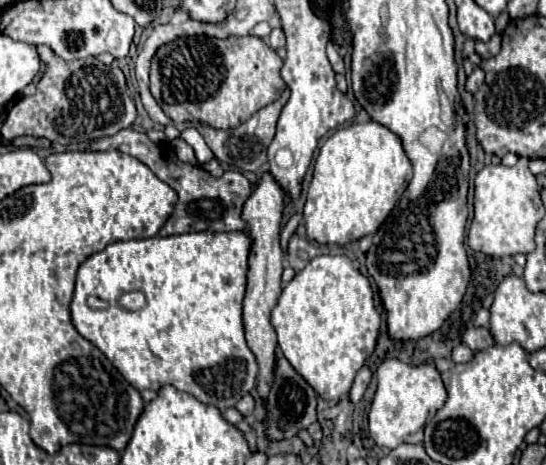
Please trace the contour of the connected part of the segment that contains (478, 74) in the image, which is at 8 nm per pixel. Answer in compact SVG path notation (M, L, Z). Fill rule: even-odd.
M477 66L477 68L469 74L469 78L467 78L467 90L469 90L471 94L475 94L477 88L483 84L483 80L485 80L485 72Z

